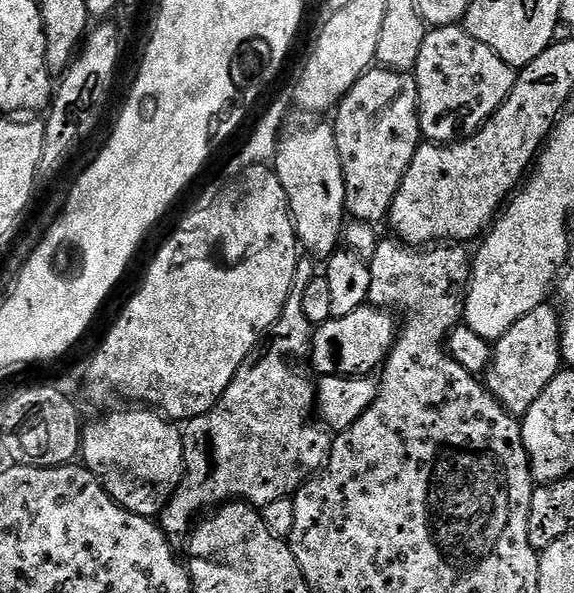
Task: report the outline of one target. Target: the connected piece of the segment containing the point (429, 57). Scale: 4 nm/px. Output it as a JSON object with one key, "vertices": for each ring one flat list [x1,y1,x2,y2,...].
{"vertices":[[460,24,439,25,430,28,423,39,423,47,419,47,417,66,411,70,417,79,417,114,421,124,421,136,426,142,447,145,460,141,476,133,495,111,511,95,511,87,515,87,518,70,512,69,487,43,479,43,479,39,471,39,471,35]]}

